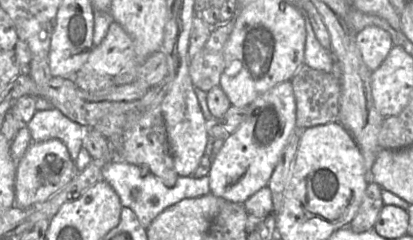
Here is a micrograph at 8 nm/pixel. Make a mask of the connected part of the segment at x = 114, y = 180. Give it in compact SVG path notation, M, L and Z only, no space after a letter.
M114 159L103 168L102 180L111 185L124 207L130 208L128 191L133 189L137 189L139 194L141 194L141 189L149 190L150 200L154 205L157 205L165 197L162 193L158 193L160 187L151 172L142 176L138 165L120 159Z

